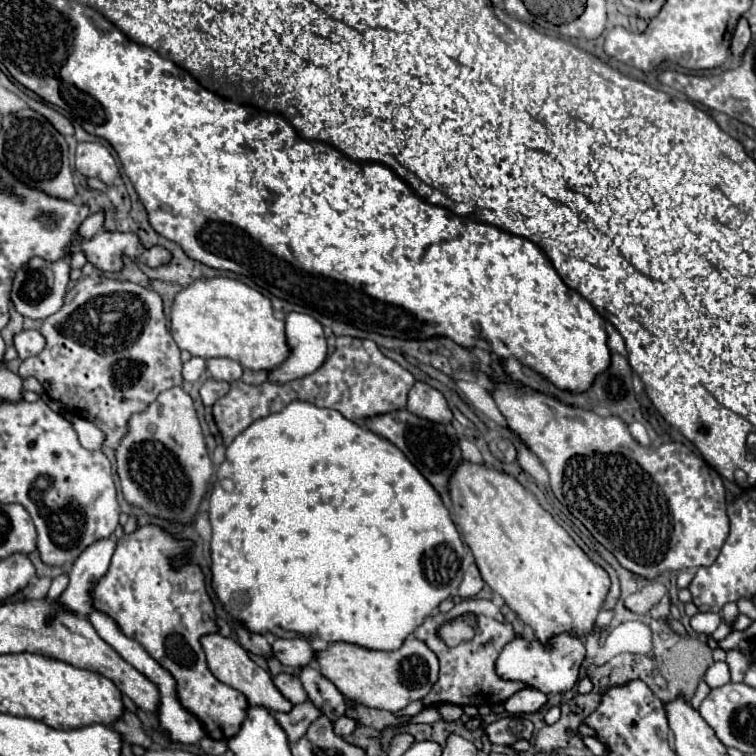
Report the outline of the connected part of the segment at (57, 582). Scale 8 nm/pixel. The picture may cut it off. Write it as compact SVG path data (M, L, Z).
M59 574L59 576L55 576L53 582L51 582L51 588L49 588L49 592L47 592L47 598L57 598L57 596L65 590L67 582L69 582L67 574Z

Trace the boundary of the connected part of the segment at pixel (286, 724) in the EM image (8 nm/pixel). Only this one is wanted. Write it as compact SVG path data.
M309 700L303 704L295 704L289 712L277 712L275 714L279 726L285 730L291 744L295 744L299 738L303 738L309 724L319 716L321 716L321 712Z

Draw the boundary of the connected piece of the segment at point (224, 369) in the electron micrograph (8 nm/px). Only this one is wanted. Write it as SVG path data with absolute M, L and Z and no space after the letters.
M209 358L207 370L213 380L225 380L225 382L235 382L243 374L241 364L237 364L235 360L229 360L229 358Z

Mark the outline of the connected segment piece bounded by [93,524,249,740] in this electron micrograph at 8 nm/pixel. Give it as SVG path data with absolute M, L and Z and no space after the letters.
M153 524L125 534L117 542L109 572L93 590L93 606L111 616L127 638L137 640L151 658L175 676L183 708L203 722L211 738L229 740L239 732L249 702L239 690L219 682L207 668L199 638L217 632L217 616L205 590L203 572L193 564L185 564L181 570L173 570L169 564L169 558L179 556L187 546L187 542L177 542Z

